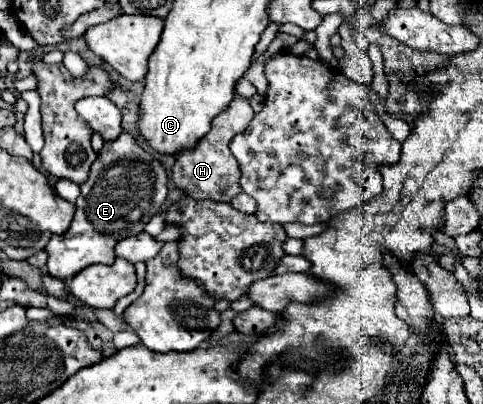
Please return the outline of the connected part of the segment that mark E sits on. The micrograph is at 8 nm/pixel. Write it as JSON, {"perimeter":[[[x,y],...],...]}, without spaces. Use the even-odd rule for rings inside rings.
{"perimeter":[[[122,132],[116,140],[106,140],[102,150],[98,152],[98,160],[90,168],[88,180],[80,186],[80,200],[84,200],[84,202],[76,200],[76,214],[74,214],[74,220],[72,220],[68,232],[64,232],[62,236],[52,236],[46,246],[46,252],[48,252],[46,266],[48,266],[50,276],[68,280],[68,278],[76,276],[80,270],[84,270],[86,266],[112,264],[116,260],[114,246],[128,236],[136,236],[136,234],[144,232],[148,220],[156,212],[162,210],[166,196],[168,196],[168,176],[166,176],[164,164],[160,160],[156,160],[150,152],[146,152],[142,148],[142,144],[130,132]]]}

